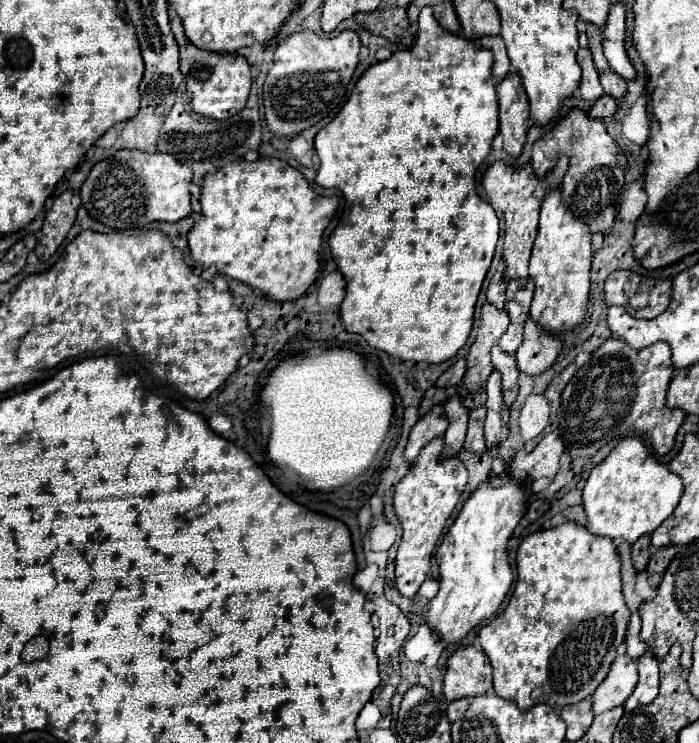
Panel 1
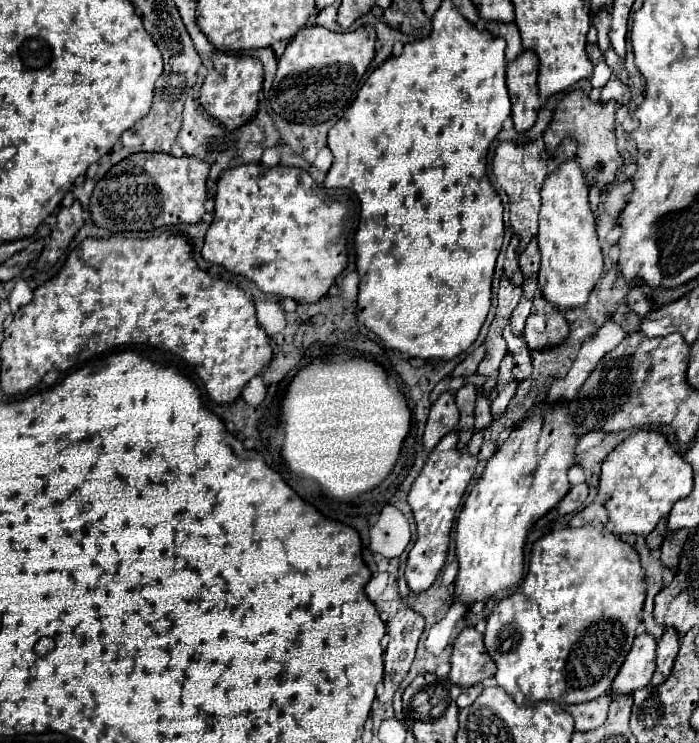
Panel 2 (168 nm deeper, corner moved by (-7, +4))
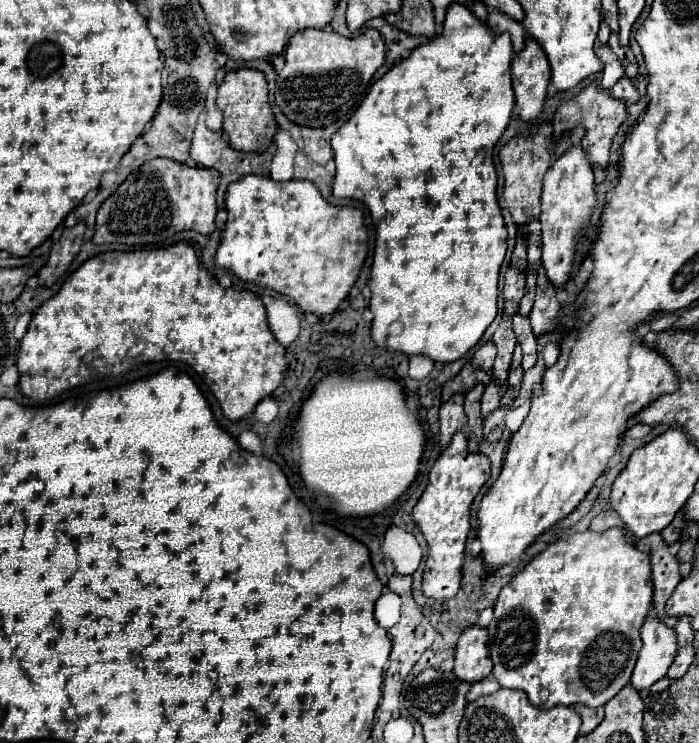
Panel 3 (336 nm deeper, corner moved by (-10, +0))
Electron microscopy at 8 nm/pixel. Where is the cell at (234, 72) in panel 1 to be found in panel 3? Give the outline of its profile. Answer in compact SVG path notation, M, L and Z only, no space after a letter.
M239 69L239 71L227 73L223 83L219 85L217 107L223 111L223 117L225 117L223 131L233 149L247 151L247 153L249 151L265 153L267 147L275 141L277 125L267 101L267 81L261 71Z

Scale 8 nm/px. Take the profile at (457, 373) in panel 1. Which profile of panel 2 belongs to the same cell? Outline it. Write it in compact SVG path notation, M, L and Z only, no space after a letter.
M480 345L476 351L472 351L464 361L460 361L458 365L456 365L456 369L452 371L452 377L466 377L466 375L474 375L476 373L476 367L478 367L478 363L482 361L482 357L484 357L484 347Z

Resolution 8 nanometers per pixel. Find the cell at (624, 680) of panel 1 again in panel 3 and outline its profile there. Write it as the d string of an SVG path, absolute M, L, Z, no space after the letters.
M651 613L643 623L641 639L643 647L633 669L631 685L635 685L635 689L649 689L655 681L667 675L667 669L671 667L679 645L675 629L667 627L655 613Z

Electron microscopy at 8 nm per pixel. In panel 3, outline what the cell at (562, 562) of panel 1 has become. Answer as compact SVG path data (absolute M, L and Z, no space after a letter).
M609 529L605 533L595 533L595 531L583 531L583 533L575 533L569 537L563 537L555 543L551 543L543 553L539 553L537 557L533 557L527 567L523 571L519 571L509 585L505 585L499 593L499 599L495 603L495 613L493 619L489 623L489 653L491 659L495 663L493 667L493 675L499 681L501 687L509 687L509 689L521 689L527 693L529 701L535 707L543 707L543 709L551 709L555 705L575 705L575 703L583 703L589 707L601 707L605 705L611 697L615 697L631 679L639 649L641 649L641 637L639 637L639 629L647 617L649 605L653 601L653 581L651 581L651 563L649 563L649 555L639 551L635 545L631 545L625 539L623 529Z

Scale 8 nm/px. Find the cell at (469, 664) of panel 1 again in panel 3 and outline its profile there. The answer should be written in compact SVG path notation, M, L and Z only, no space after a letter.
M469 627L461 633L455 649L453 673L467 683L481 681L491 675L493 661L487 649L487 629Z

